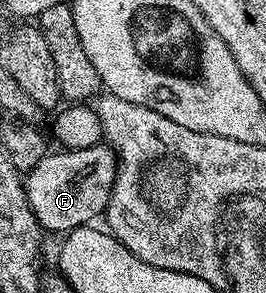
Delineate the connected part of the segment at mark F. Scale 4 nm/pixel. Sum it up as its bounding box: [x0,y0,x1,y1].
[24,142,118,234]

